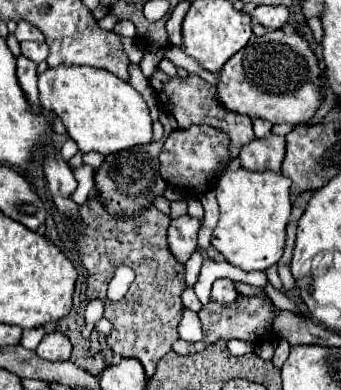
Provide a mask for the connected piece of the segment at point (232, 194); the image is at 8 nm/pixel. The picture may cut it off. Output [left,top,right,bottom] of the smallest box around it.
[211,170,291,272]

